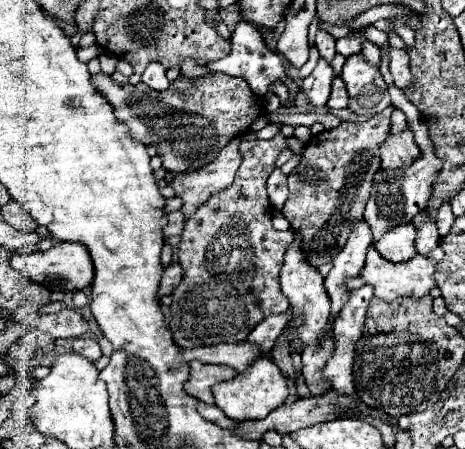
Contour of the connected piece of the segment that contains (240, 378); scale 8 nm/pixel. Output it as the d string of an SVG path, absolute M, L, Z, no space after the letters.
M256 358L244 372L238 372L232 380L220 382L212 386L212 394L216 400L216 406L232 420L260 420L266 418L274 408L284 404L288 398L286 378L282 376L280 368L268 358Z

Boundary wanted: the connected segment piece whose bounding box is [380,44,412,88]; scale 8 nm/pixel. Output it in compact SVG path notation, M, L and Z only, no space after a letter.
M390 44L380 48L382 52L388 54L390 58L390 74L394 78L394 84L398 88L406 88L412 84L412 74L410 74L410 66L408 66L408 54L404 50L396 50Z

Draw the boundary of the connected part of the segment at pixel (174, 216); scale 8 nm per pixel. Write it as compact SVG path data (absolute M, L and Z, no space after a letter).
M178 210L178 212L168 212L166 214L166 218L168 218L168 224L164 226L164 238L168 240L170 236L178 236L180 232L182 232L182 228L184 228L184 216L182 216L182 212Z

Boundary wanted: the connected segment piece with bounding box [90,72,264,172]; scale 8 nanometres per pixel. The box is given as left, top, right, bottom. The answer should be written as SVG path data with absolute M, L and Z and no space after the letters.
M104 72L94 74L90 80L112 104L114 116L128 126L130 138L154 146L164 168L170 172L188 172L212 162L234 136L250 128L264 106L262 98L256 100L242 78L226 74L208 74L194 84L188 78L178 78L164 92L156 92L142 82L136 86L118 84Z

